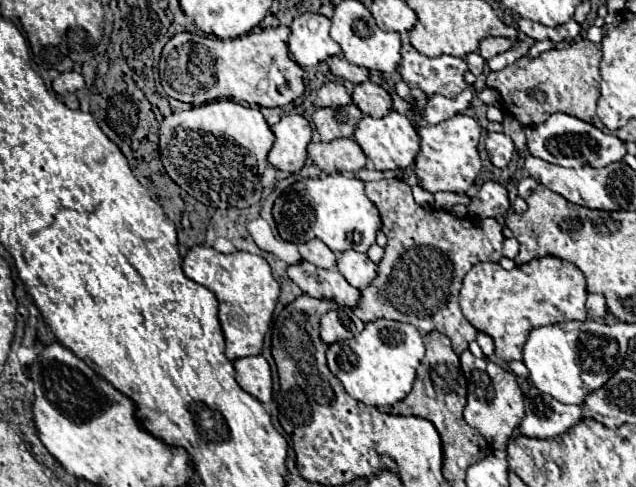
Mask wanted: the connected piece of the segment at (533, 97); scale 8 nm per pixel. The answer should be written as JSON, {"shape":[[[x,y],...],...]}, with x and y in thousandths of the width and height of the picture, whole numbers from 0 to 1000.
{"shape":[[[912,84],[890,101],[865,101],[849,109],[843,121],[821,117],[818,125],[792,138],[789,146],[770,150],[764,175],[780,183],[789,199],[789,220],[805,232],[821,257],[855,253],[868,232],[893,232],[915,248],[931,253],[950,273],[962,273],[937,236],[937,216],[943,203],[943,92],[931,84]]]}

